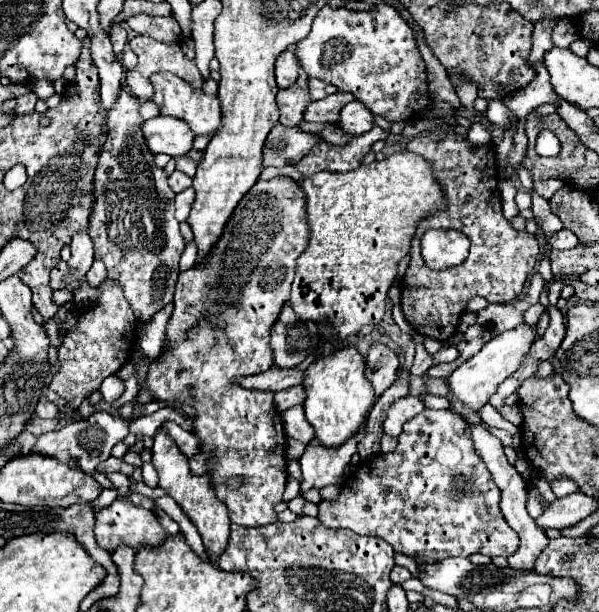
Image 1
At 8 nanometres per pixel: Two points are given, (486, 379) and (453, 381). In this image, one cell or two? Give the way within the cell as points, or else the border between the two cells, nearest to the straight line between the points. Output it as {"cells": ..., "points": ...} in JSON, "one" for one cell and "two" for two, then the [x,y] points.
{"cells":"one","points":[[470,378]]}

